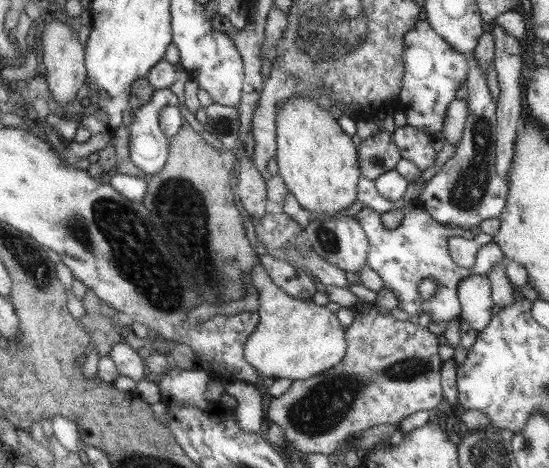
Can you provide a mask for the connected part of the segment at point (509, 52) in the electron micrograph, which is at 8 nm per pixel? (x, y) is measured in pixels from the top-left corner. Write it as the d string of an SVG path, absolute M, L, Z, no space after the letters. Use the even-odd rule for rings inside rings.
M496 24L490 26L492 34L494 34L495 55L493 63L496 65L496 72L498 72L498 83L500 84L500 97L497 102L497 139L496 140L496 171L502 179L507 180L509 177L508 171L511 170L512 162L516 147L516 127L520 125L522 119L522 95L524 89L520 85L522 79L522 71L526 67L524 58L526 51L524 44L518 38L508 34L504 28Z

